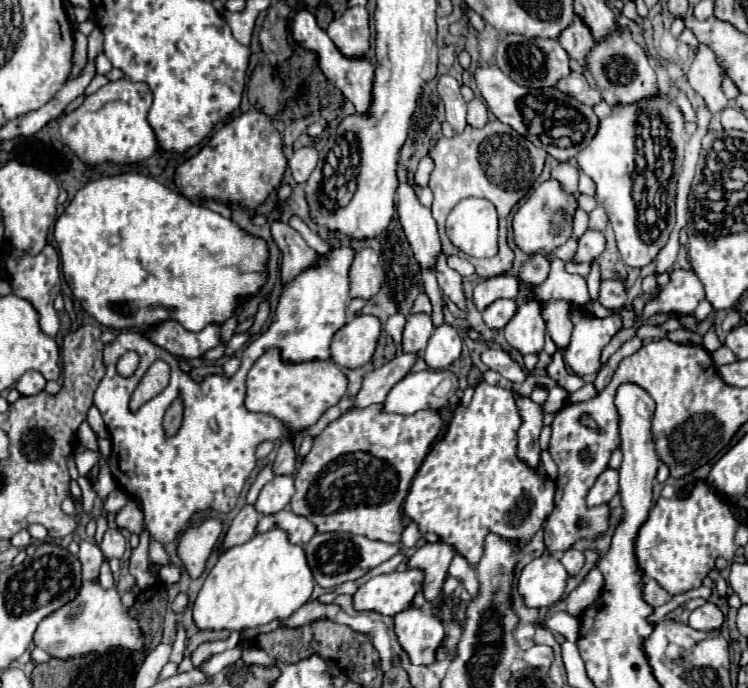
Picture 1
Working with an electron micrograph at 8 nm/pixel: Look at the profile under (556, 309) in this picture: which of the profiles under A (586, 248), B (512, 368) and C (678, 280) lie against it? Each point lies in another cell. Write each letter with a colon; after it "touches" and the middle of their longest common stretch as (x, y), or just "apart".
A: apart
B: apart
C: apart

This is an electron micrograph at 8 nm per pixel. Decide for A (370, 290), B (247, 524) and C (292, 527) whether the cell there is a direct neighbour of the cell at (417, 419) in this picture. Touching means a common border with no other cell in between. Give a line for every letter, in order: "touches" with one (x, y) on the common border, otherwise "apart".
A: apart
B: apart
C: touches (304, 517)

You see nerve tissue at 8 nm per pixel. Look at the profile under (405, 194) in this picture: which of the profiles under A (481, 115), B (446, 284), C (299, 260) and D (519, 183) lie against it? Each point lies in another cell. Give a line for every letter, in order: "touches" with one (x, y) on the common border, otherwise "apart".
A: apart
B: touches (436, 258)
C: apart
D: touches (437, 229)

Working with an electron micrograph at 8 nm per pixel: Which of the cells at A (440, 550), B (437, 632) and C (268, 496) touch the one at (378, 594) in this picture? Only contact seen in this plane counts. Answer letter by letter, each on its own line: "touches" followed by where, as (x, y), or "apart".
A: touches (424, 574)
B: touches (402, 610)
C: apart

